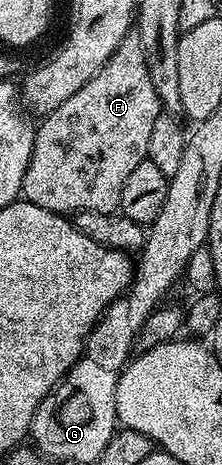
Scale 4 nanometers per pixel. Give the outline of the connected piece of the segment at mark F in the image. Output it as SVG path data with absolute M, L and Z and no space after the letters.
M128 35L122 39L120 46L112 54L112 58L108 58L108 62L88 83L80 86L80 90L76 90L76 94L72 94L72 98L68 98L68 102L64 102L57 110L45 113L43 120L46 121L37 125L34 133L34 145L32 146L32 158L28 162L28 170L24 174L24 182L22 183L21 199L32 202L49 212L59 214L119 211L122 207L120 194L124 194L124 182L128 182L132 170L136 170L136 166L140 166L140 162L144 162L148 158L148 138L152 134L152 125L156 123L158 116L163 115L163 112L160 98L152 86L152 78L148 78L148 65L144 62L144 50L140 46L137 35Z

